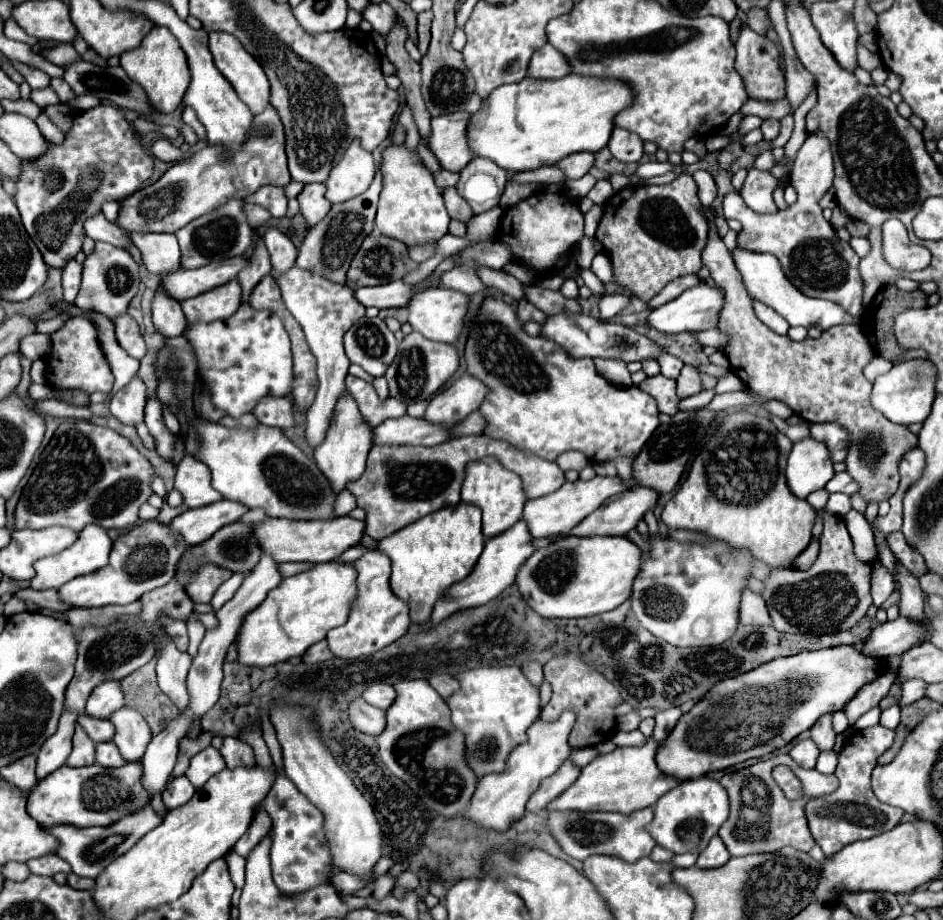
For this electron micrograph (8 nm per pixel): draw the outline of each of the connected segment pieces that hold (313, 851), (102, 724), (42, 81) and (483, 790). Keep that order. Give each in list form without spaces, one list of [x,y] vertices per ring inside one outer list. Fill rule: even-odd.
[[[278,771],[276,781],[262,805],[272,817],[274,841],[270,849],[270,863],[274,883],[284,893],[296,893],[328,881],[332,859],[328,857],[328,843],[322,833],[320,811],[296,789],[296,785],[292,785],[292,781],[284,775],[284,771]]]
[[[80,713],[78,723],[84,727],[84,731],[88,733],[88,737],[90,737],[92,741],[96,741],[96,743],[112,741],[114,735],[116,735],[116,727],[114,727],[110,721],[92,719],[92,717],[86,717],[86,713]]]
[[[10,61],[12,63],[12,67],[28,81],[28,85],[32,87],[32,89],[42,89],[42,87],[48,87],[50,85],[50,77],[44,73],[44,71],[40,71],[40,69],[30,69],[30,67],[24,67],[22,63],[14,63],[14,61]]]
[[[564,711],[560,719],[554,723],[542,721],[532,723],[530,729],[526,731],[528,739],[510,751],[506,759],[506,769],[502,773],[484,775],[478,781],[476,793],[472,797],[468,811],[464,813],[464,819],[472,825],[494,829],[498,833],[506,833],[516,821],[520,821],[526,813],[526,801],[530,799],[532,793],[540,789],[542,779],[550,777],[558,769],[558,765],[562,765],[562,761],[570,755],[568,733],[574,725],[574,719],[576,719],[574,713]]]

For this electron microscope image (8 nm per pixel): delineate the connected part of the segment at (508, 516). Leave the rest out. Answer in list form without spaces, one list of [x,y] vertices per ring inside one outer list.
[[[484,457],[480,461],[468,463],[466,479],[462,485],[462,501],[478,505],[482,509],[482,531],[486,537],[494,537],[516,523],[520,519],[526,499],[528,497],[524,493],[522,479],[516,473],[504,469],[496,457]]]

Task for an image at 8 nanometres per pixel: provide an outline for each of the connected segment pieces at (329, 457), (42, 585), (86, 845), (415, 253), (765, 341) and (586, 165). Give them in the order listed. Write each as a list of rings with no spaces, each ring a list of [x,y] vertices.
[[[344,391],[334,407],[334,415],[332,415],[324,441],[314,449],[314,459],[320,465],[320,471],[328,477],[328,481],[336,493],[342,491],[348,481],[352,481],[352,479],[360,477],[360,473],[364,473],[366,455],[372,449],[372,429],[374,429],[372,425],[364,423],[364,417],[362,417],[356,401]]]
[[[86,525],[80,531],[78,539],[68,549],[60,551],[54,557],[44,557],[44,559],[36,561],[36,565],[34,565],[36,577],[32,579],[32,585],[30,587],[32,589],[58,589],[66,581],[70,581],[72,577],[92,573],[92,571],[96,571],[96,569],[100,569],[100,567],[104,567],[108,563],[110,549],[112,549],[112,539],[108,537],[106,529],[100,527],[100,525]]]
[[[144,805],[142,809],[122,817],[120,821],[106,825],[106,827],[72,827],[72,825],[58,825],[58,827],[50,827],[46,829],[48,833],[52,833],[58,841],[60,841],[60,849],[58,855],[64,857],[70,865],[72,871],[80,877],[96,877],[106,865],[112,863],[112,859],[120,857],[122,853],[126,853],[126,849],[130,849],[132,845],[136,845],[136,841],[146,835],[150,829],[158,827],[162,823],[162,817],[152,809],[152,805]]]
[[[432,243],[432,245],[422,245],[422,247],[410,247],[410,257],[412,257],[412,261],[422,263],[422,261],[426,261],[428,257],[432,257],[434,245],[436,245],[436,243]]]
[[[708,221],[708,241],[702,251],[702,261],[718,287],[726,293],[718,327],[730,335],[728,345],[722,349],[730,359],[730,369],[756,395],[788,403],[788,407],[808,423],[834,421],[844,425],[850,433],[846,471],[860,485],[858,493],[866,501],[874,499],[880,503],[890,499],[898,489],[898,461],[904,453],[918,447],[918,437],[910,433],[908,427],[890,423],[882,413],[870,407],[872,383],[864,379],[862,369],[870,363],[874,353],[868,339],[860,333],[860,327],[836,325],[818,339],[806,337],[802,343],[794,343],[790,337],[768,329],[752,313],[752,299],[744,283],[740,283],[740,273],[736,273],[736,265],[732,265],[732,255],[712,221]]]
[[[582,151],[582,153],[572,153],[560,161],[564,173],[568,173],[568,179],[580,179],[584,177],[592,167],[594,167],[594,153]]]

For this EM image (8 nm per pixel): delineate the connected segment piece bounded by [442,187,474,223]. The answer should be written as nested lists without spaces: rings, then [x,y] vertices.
[[[446,187],[442,189],[442,197],[444,197],[444,203],[446,203],[446,209],[450,213],[450,217],[454,219],[460,219],[460,221],[470,221],[470,217],[474,215],[470,205],[458,195],[458,191],[454,187]]]

